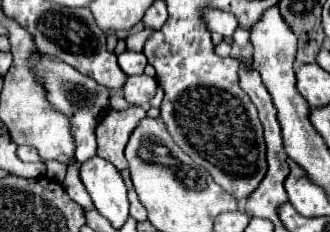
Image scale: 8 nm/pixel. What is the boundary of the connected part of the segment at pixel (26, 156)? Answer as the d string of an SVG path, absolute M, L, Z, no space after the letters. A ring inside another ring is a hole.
M18 146L16 156L18 156L22 162L44 162L42 158L38 158L36 150L32 150L30 146Z

